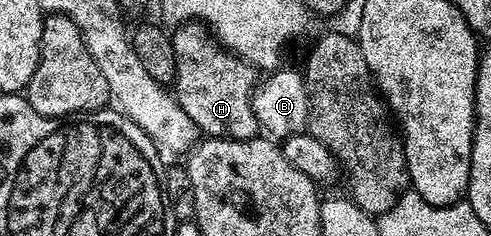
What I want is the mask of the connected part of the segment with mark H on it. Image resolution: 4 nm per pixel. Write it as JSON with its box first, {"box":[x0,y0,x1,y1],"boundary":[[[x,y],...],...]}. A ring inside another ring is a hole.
{"box":[171,22,258,140],"boundary":[[[186,22],[171,32],[174,48],[174,78],[171,83],[179,106],[195,122],[198,133],[218,140],[251,140],[258,135],[253,113],[255,69],[239,56],[234,56],[199,22]]]}

